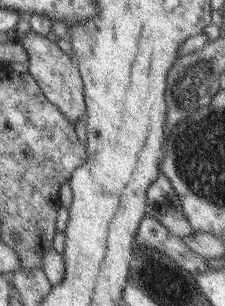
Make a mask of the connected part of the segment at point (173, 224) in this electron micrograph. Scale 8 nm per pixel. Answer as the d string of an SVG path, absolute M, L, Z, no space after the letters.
M159 174L148 188L147 214L153 216L161 226L165 226L179 239L193 234L192 225L184 216L183 205L176 192L173 192L172 184L169 184L169 180L163 174Z

